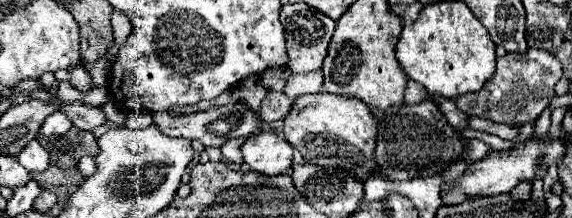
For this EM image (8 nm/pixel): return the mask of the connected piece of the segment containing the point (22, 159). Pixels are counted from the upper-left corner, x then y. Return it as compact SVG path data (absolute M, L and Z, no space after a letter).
M33 139L19 155L17 161L27 169L27 171L45 171L49 167L49 153L39 145L37 139Z

